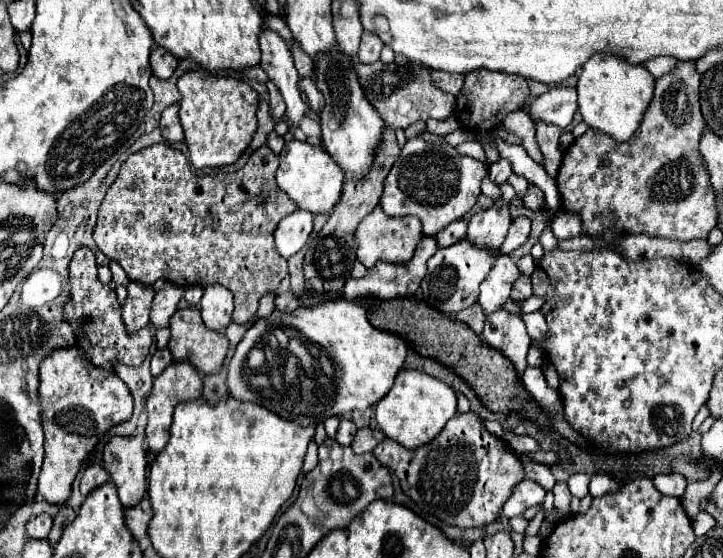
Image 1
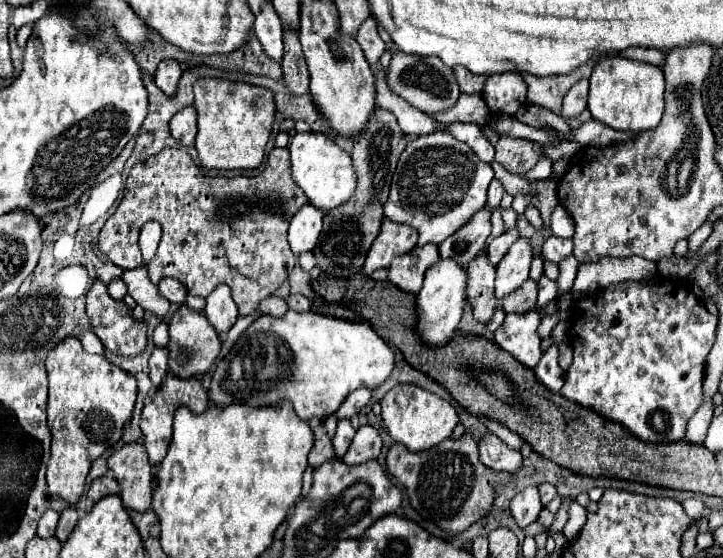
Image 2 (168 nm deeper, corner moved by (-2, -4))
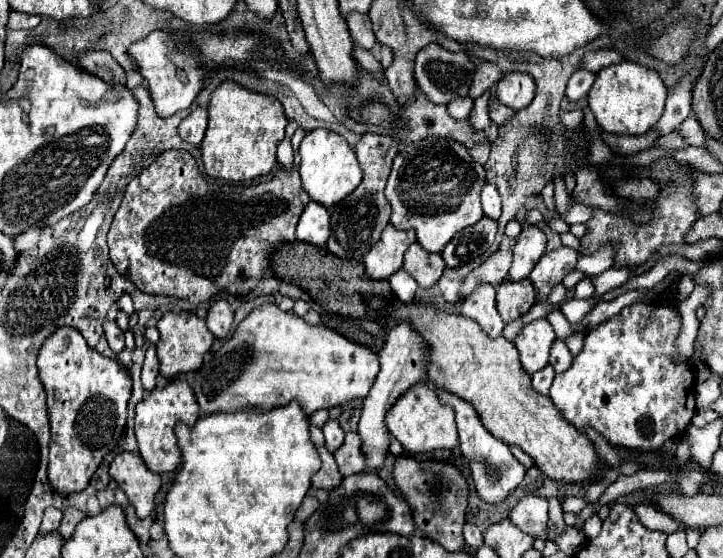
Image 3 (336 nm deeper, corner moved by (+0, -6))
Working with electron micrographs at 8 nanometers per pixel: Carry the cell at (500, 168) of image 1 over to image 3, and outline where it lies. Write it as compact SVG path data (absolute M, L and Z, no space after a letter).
M487 182L481 190L481 204L483 204L483 212L485 216L489 216L491 220L497 220L501 216L501 196L499 190L495 188L495 184Z

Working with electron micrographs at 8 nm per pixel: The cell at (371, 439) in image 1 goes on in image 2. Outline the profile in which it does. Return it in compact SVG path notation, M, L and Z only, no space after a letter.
M361 426L357 428L357 434L347 450L347 454L343 456L345 464L361 464L369 458L377 458L381 452L381 434L377 428L373 426Z

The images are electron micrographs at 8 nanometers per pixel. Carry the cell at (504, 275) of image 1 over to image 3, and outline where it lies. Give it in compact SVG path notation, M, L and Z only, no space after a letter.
M525 226L521 230L521 236L517 244L513 246L513 264L509 270L507 280L523 280L529 276L531 268L539 262L539 258L545 254L547 236L537 226Z

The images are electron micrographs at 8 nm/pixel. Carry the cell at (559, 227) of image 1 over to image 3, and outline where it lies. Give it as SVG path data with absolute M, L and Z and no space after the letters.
M559 248L553 252L545 252L541 260L535 264L535 268L529 274L529 280L535 286L535 298L537 302L543 302L555 284L561 284L561 280L575 270L577 266L577 252L573 248Z

